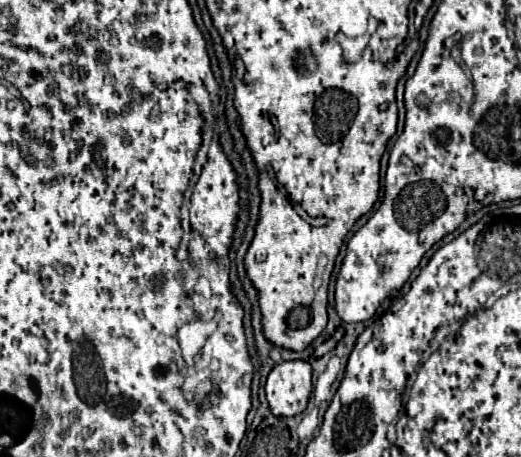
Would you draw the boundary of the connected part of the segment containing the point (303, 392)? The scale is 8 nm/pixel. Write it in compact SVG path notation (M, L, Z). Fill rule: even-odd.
M303 360L277 364L265 384L267 404L273 416L297 416L305 410L311 396L311 366Z

